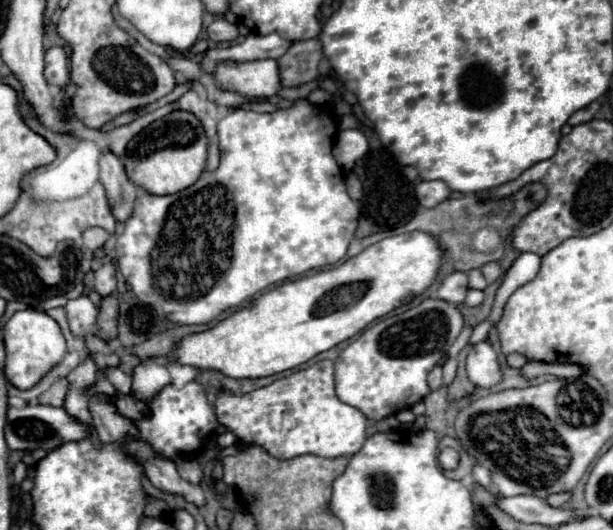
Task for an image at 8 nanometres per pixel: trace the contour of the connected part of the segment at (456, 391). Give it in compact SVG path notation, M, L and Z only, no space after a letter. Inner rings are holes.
M466 345L466 347L460 351L460 355L458 355L458 375L456 375L456 379L452 381L452 385L448 387L448 397L452 397L452 399L470 395L470 393L474 391L474 385L472 385L470 379L466 377L466 369L464 369L466 355L468 355L470 349L472 349L472 345Z

